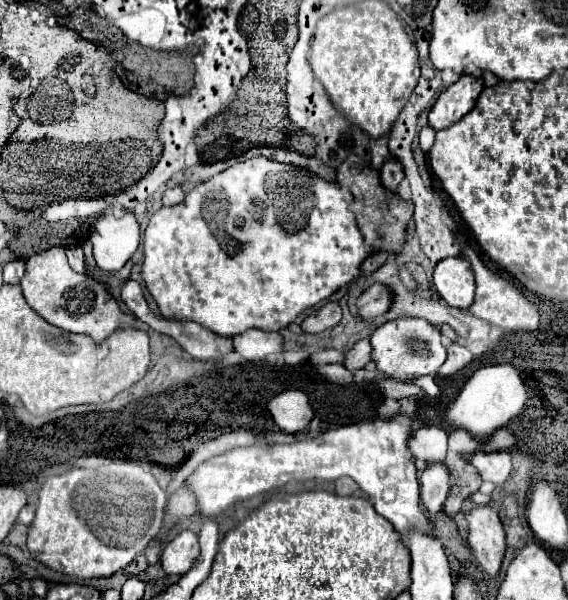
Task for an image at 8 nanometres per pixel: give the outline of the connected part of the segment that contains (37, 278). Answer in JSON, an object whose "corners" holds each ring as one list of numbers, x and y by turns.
{"corners":[[53,246,49,250,37,252,25,260,25,276,21,280,23,296,27,304,49,324,63,328,65,332,87,334,95,342,103,342,113,334,121,322,123,314,115,298,105,290,105,286,87,274,77,274,67,264,65,248]]}

